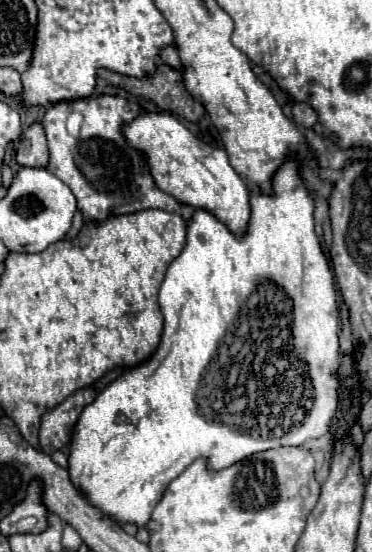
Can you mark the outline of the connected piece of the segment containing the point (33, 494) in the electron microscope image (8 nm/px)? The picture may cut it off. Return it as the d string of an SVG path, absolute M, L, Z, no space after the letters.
M38 481L30 483L30 487L26 491L26 499L22 503L18 503L16 507L22 509L22 513L28 511L28 517L36 519L36 525L34 525L32 533L38 533L38 519L44 515L44 521L46 521L46 513L48 513L48 509L40 503L40 483Z

